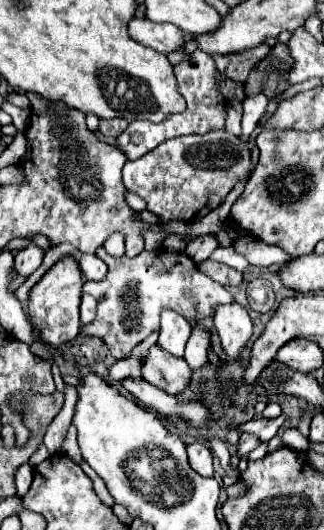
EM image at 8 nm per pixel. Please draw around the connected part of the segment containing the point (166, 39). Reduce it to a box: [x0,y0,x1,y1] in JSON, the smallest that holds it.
[128,17,182,55]

